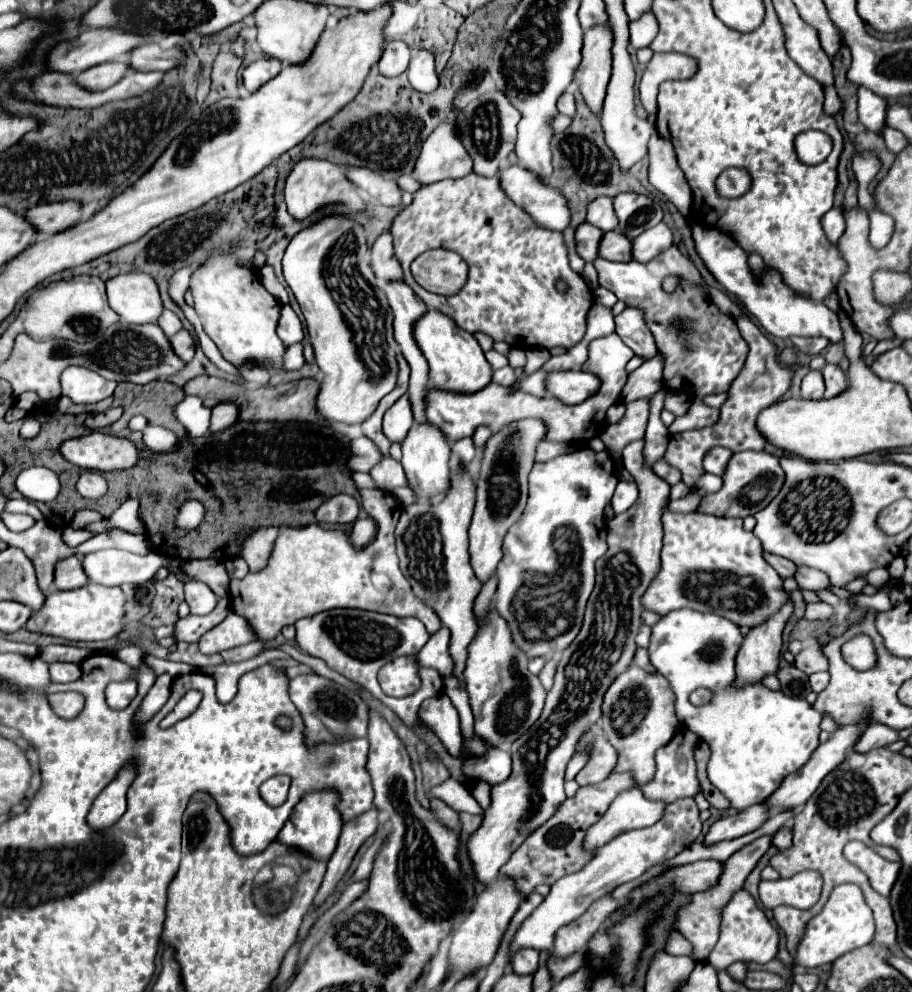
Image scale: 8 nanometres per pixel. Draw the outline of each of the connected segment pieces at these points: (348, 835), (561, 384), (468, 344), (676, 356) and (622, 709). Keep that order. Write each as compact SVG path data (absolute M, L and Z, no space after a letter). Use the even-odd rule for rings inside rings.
M371 808L371 812L365 812L363 816L359 816L359 820L353 820L351 824L343 826L343 832L339 836L339 844L331 856L331 860L327 862L327 874L323 878L323 884L315 896L315 906L323 904L335 890L337 882L341 880L341 876L345 874L345 870L349 868L355 852L359 850L359 846L377 830L379 826L379 812L375 808Z
M565 370L565 372L549 372L545 378L545 388L547 392L561 400L563 404L579 404L595 388L599 386L599 378L591 376L589 372L583 370Z
M433 308L427 310L427 316L423 316L423 320L419 320L419 328L415 328L415 340L419 340L419 344L423 344L423 352L427 352L427 362L431 364L431 386L435 390L475 394L491 382L493 368L485 360L483 350L473 334L463 332L451 318L445 318L441 312Z
M677 246L667 248L647 264L639 264L633 260L607 262L603 258L597 258L593 260L593 266L599 274L599 284L603 288L611 290L627 306L643 308L647 316L647 326L655 336L655 344L665 354L665 386L673 392L685 392L691 400L689 412L681 418L675 418L675 422L669 426L669 432L675 434L711 426L719 418L719 410L705 406L701 398L707 394L727 392L731 382L743 368L749 352L749 344L743 340L735 320L721 314L719 308L711 304L707 294L693 286L701 282L701 276L695 270L695 266L687 260L687 256L679 252ZM669 274L685 278L687 284L673 294L665 294L661 290L661 282ZM683 344L691 344L691 352L687 352L687 356L683 356L681 352Z
M629 664L629 668L613 680L603 696L599 726L617 750L619 762L615 772L633 772L637 784L651 780L651 776L655 774L655 750L667 744L679 728L673 702L675 694L671 690L671 684L667 684L663 676L651 674L637 664Z

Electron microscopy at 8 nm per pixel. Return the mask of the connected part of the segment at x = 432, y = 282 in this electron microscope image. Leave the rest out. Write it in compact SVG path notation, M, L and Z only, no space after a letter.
M439 248L413 262L413 276L425 290L453 296L467 280L467 264L459 254Z

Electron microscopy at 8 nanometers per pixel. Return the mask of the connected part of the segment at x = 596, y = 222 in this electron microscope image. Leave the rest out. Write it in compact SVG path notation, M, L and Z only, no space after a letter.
M599 196L587 206L587 222L607 232L617 226L617 216L613 212L613 200L607 196Z

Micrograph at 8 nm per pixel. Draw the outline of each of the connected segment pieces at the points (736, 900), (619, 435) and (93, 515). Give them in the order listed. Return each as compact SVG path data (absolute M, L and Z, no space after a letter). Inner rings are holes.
M741 888L731 896L731 900L723 906L721 910L721 932L719 932L719 942L711 950L707 964L711 964L717 972L727 968L733 962L757 962L757 964L767 964L769 960L777 958L779 954L779 930L769 922L765 912L757 906L753 896Z
M649 398L627 402L627 412L617 424L607 424L599 438L603 438L605 446L613 452L615 458L621 456L621 450L625 444L643 438L647 428L647 416L649 416Z
M79 510L79 512L75 514L73 522L71 522L71 528L77 530L77 528L89 524L89 522L95 522L95 520L101 520L101 514L99 514L99 512L95 512L95 510Z

